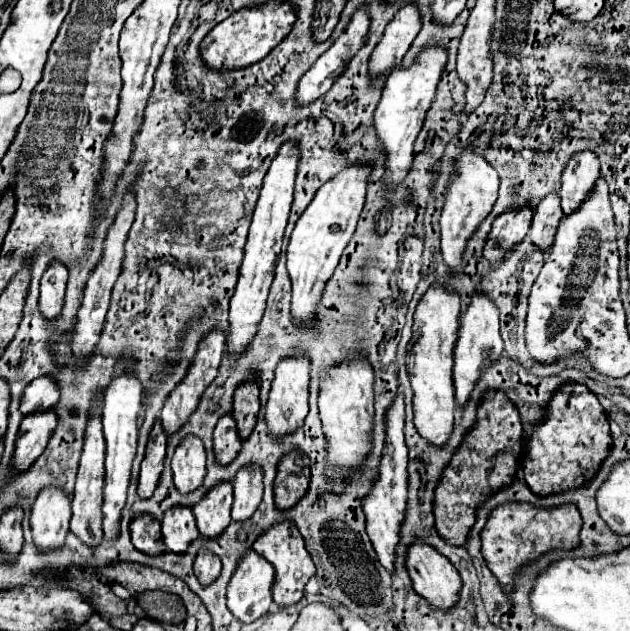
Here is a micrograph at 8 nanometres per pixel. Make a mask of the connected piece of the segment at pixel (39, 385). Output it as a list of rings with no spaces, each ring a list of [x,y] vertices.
[[[36,378],[32,380],[20,400],[20,412],[22,416],[34,414],[34,412],[46,412],[50,410],[60,398],[58,384],[50,378]]]

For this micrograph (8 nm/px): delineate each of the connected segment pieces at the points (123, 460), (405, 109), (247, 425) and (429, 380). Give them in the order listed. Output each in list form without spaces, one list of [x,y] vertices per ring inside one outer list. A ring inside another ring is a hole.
[[[120,374],[106,390],[104,412],[102,412],[102,426],[104,426],[104,440],[106,440],[106,478],[104,478],[104,504],[102,504],[102,530],[104,540],[116,540],[120,536],[120,518],[122,508],[126,506],[126,494],[130,484],[132,460],[136,456],[136,442],[138,442],[138,406],[142,406],[142,384],[134,374]]]
[[[432,42],[430,46],[422,48],[422,52],[414,58],[410,68],[394,70],[386,80],[382,100],[374,114],[374,126],[376,126],[380,142],[386,146],[386,152],[388,152],[386,186],[392,190],[396,190],[396,186],[408,174],[408,168],[412,164],[412,144],[418,132],[422,130],[426,112],[432,106],[432,100],[436,96],[436,86],[442,78],[446,64],[448,64],[448,48]]]
[[[256,382],[242,384],[236,390],[234,408],[232,408],[232,414],[234,414],[234,420],[236,420],[236,428],[238,428],[238,436],[242,440],[246,440],[252,434],[252,430],[256,426],[256,420],[258,420],[258,412],[260,412],[258,384]]]
[[[438,282],[424,294],[414,314],[414,344],[408,356],[408,378],[412,386],[414,426],[432,446],[442,448],[454,430],[454,346],[458,340],[460,298],[456,292],[442,288]]]

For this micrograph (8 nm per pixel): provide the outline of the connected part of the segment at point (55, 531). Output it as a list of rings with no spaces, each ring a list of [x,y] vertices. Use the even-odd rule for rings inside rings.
[[[50,486],[38,494],[30,512],[30,528],[32,542],[40,552],[62,548],[68,534],[70,514],[70,498],[66,498],[62,490]]]

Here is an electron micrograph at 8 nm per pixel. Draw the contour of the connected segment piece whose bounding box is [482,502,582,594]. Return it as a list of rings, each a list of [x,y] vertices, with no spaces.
[[[512,502],[506,506],[498,506],[490,514],[482,530],[482,554],[486,558],[488,568],[498,578],[502,590],[510,594],[514,590],[514,576],[522,566],[532,564],[550,550],[576,548],[580,544],[580,528],[582,518],[574,504],[560,506],[558,510],[538,510],[530,504]]]

